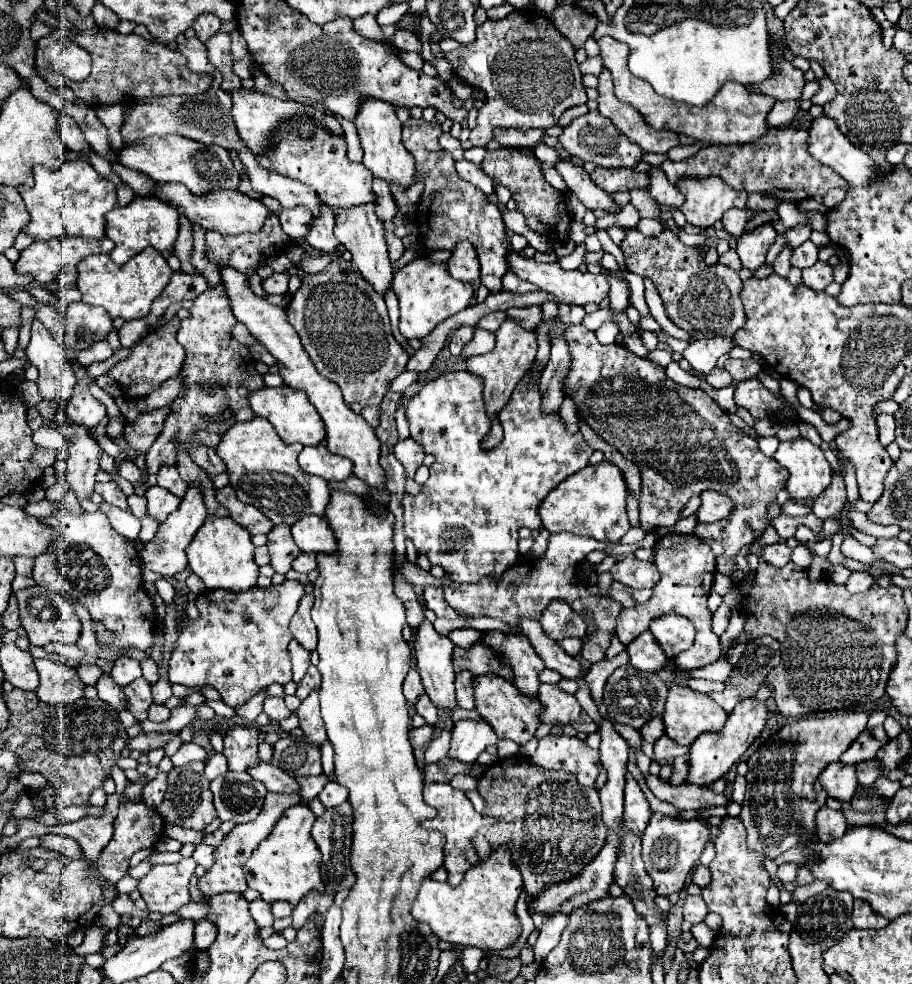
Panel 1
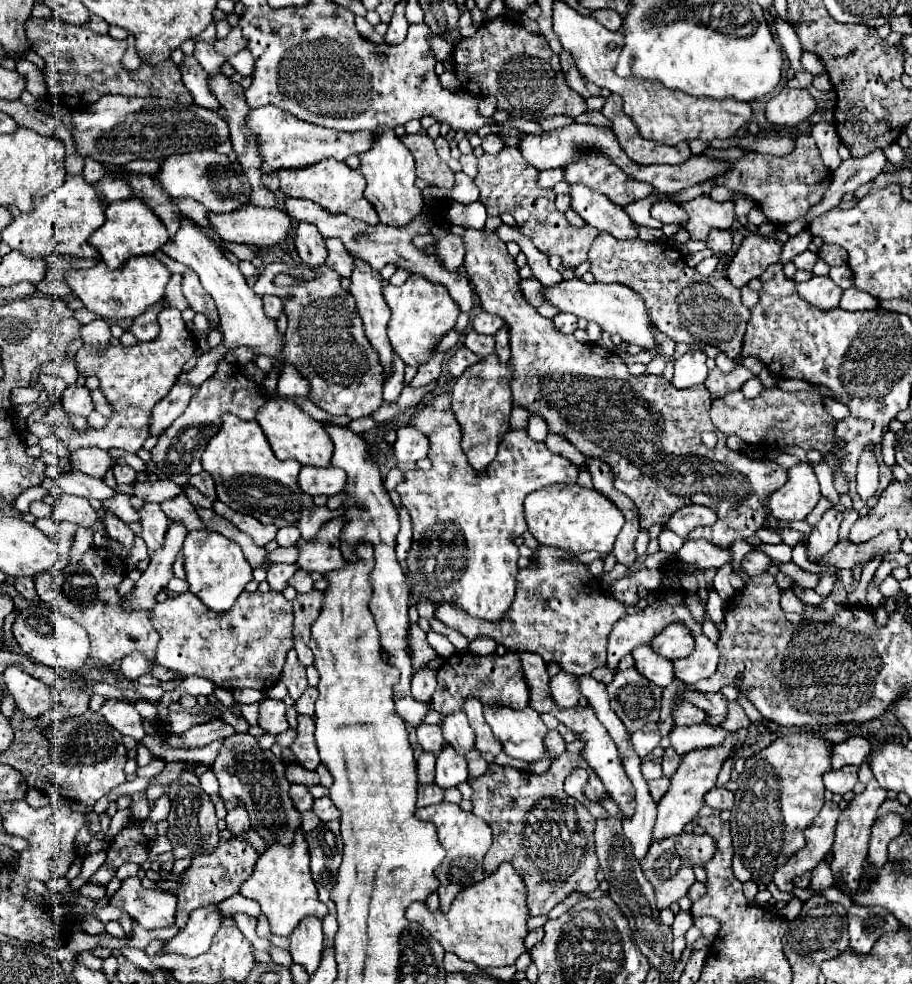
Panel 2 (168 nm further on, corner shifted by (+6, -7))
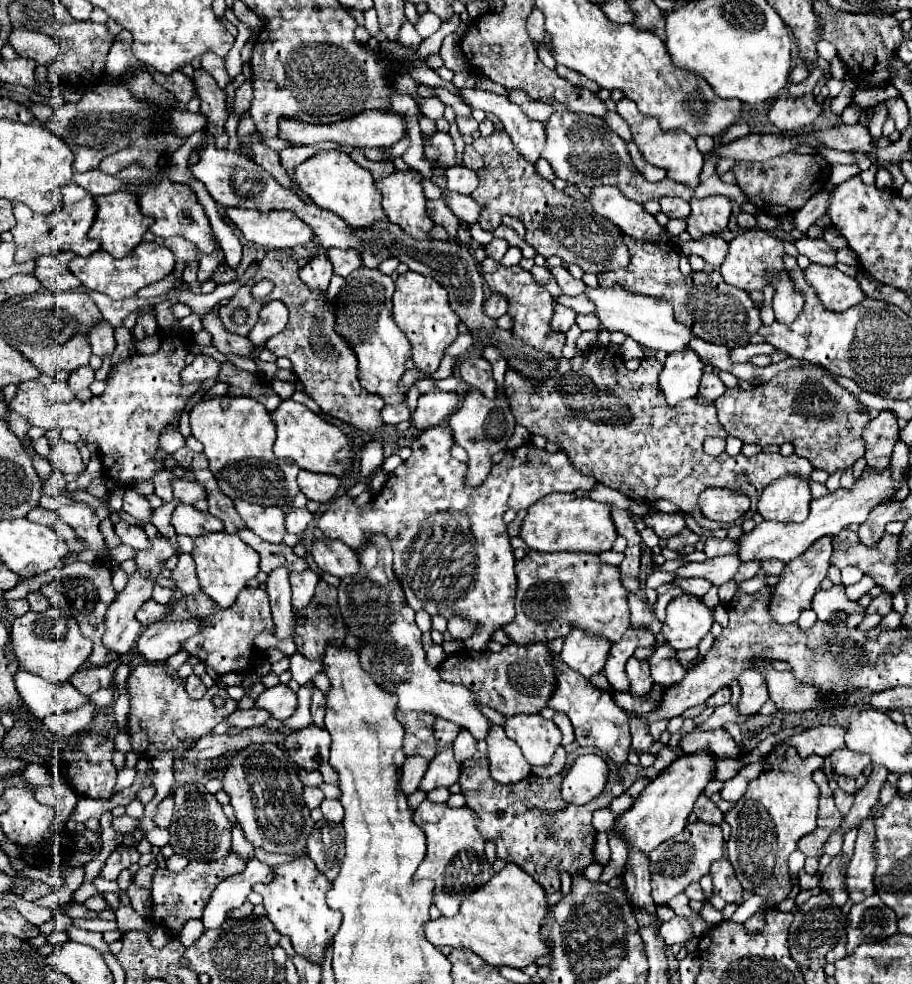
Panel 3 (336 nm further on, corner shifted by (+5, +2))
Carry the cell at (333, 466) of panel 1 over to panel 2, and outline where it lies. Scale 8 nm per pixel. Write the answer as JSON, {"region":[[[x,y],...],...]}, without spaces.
{"region":[[[301,467],[299,485],[309,495],[337,495],[347,481],[345,471],[335,467]]]}

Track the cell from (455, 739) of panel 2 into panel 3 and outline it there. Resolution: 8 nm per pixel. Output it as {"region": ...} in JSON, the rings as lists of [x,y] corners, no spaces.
{"region":[[[462,730],[458,734],[458,738],[454,740],[454,744],[452,744],[452,750],[454,750],[454,758],[458,762],[470,760],[474,756],[474,752],[476,752],[476,740],[474,740],[474,736],[468,730]]]}

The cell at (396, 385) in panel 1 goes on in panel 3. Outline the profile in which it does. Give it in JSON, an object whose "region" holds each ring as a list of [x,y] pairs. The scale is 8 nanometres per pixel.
{"region":[[[460,334],[460,336],[452,342],[452,346],[446,350],[446,354],[450,354],[450,356],[460,356],[460,354],[464,354],[472,344],[474,344],[474,338],[472,338],[470,334]]]}

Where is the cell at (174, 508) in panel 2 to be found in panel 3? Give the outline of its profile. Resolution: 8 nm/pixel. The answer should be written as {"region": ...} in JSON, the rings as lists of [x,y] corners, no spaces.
{"region":[[[180,504],[174,510],[170,524],[176,530],[176,534],[184,534],[190,538],[198,538],[198,536],[204,536],[208,532],[224,532],[222,520],[214,518],[208,512],[198,512],[190,504]]]}

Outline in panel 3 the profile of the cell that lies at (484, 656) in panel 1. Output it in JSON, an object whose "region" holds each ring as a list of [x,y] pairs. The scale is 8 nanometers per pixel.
{"region":[[[534,642],[532,646],[504,646],[500,652],[466,650],[448,656],[440,666],[440,678],[450,684],[464,684],[476,692],[478,700],[500,712],[506,718],[516,714],[540,714],[554,692],[554,666],[550,662],[552,650],[548,642]]]}

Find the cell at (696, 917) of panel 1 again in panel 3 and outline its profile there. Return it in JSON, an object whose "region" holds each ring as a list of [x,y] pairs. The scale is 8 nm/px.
{"region":[[[674,916],[670,922],[664,922],[660,926],[660,936],[664,938],[664,942],[668,946],[674,946],[674,944],[684,946],[694,936],[694,932],[692,932],[692,926],[688,924],[686,918]]]}

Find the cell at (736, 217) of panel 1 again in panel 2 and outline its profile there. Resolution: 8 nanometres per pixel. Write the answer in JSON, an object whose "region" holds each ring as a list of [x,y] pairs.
{"region":[[[711,231],[707,237],[707,247],[715,251],[731,251],[733,247],[733,231]]]}

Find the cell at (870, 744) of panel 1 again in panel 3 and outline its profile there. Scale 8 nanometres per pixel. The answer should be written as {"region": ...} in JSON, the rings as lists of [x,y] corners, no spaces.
{"region":[[[816,726],[804,732],[798,732],[794,736],[788,736],[776,744],[792,746],[800,758],[808,758],[814,754],[828,756],[834,750],[844,748],[844,734],[846,734],[846,728],[840,728],[840,726]]]}

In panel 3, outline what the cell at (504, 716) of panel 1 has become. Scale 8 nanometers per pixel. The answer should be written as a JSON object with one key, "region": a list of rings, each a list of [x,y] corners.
{"region":[[[540,714],[512,716],[506,720],[504,730],[506,736],[520,746],[532,766],[548,766],[562,742],[558,726],[552,720],[544,720]]]}

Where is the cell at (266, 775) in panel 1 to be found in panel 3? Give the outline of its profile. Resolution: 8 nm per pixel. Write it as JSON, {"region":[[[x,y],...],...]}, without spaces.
{"region":[[[306,786],[306,788],[304,788],[304,802],[306,802],[306,806],[308,806],[310,810],[318,808],[322,800],[324,800],[324,794],[322,794],[320,788],[316,788],[316,786]]]}

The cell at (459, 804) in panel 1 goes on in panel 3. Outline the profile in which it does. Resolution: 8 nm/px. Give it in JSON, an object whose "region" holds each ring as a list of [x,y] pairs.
{"region":[[[424,800],[414,810],[412,818],[414,824],[424,830],[428,840],[426,858],[418,866],[414,880],[430,878],[436,884],[432,904],[442,912],[442,916],[454,916],[462,904],[462,898],[466,898],[470,892],[478,890],[492,878],[490,864],[484,856],[484,838],[476,830],[478,818],[466,806],[450,808],[448,804],[432,804],[428,800]]]}

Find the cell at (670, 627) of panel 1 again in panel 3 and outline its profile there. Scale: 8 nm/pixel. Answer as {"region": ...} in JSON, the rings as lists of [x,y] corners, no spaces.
{"region":[[[680,594],[666,608],[666,620],[662,624],[662,634],[674,650],[694,648],[710,632],[714,624],[712,610],[702,602],[700,596]]]}

